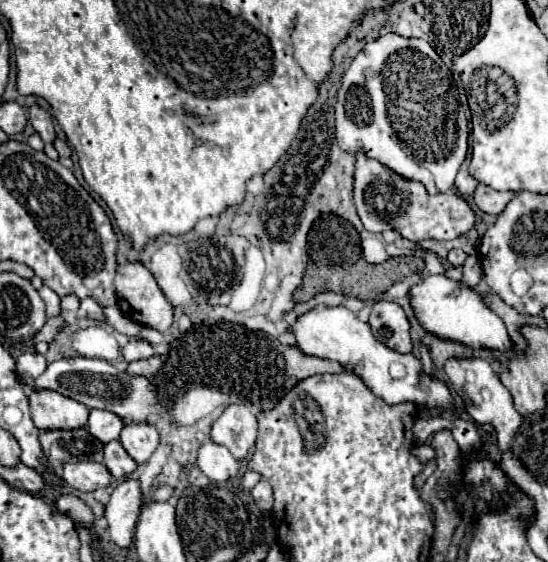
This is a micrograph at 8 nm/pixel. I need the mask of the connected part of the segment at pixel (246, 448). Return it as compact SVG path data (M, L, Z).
M228 406L212 424L212 440L226 446L236 460L244 460L256 444L258 422L248 406Z

